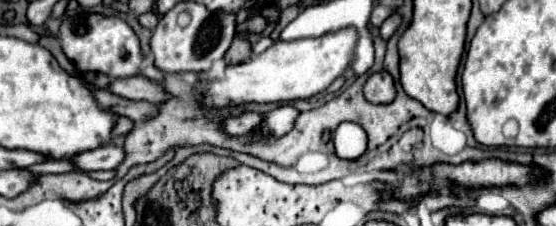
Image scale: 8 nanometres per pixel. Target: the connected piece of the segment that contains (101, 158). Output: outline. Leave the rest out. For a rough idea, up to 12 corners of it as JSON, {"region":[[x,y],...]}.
{"region":[[103,145],[69,161],[81,171],[111,171],[123,161],[123,149]]}

